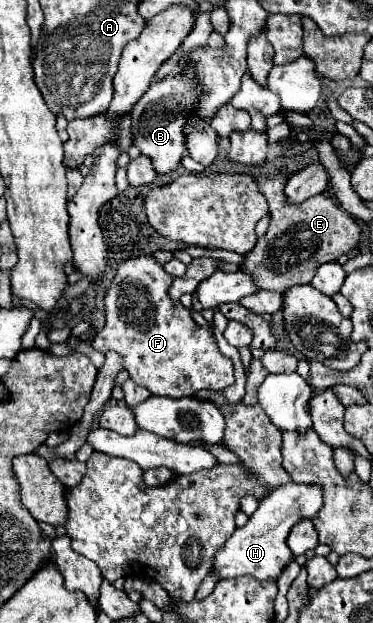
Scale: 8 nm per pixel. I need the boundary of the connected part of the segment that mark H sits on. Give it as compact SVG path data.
M283 484L275 488L271 494L259 502L259 508L249 516L249 522L243 528L237 528L233 536L223 544L223 548L215 554L215 564L211 572L217 580L237 578L237 576L253 576L257 580L279 578L285 564L293 560L291 550L287 548L289 530L303 518L313 518L323 506L323 488L317 484Z

